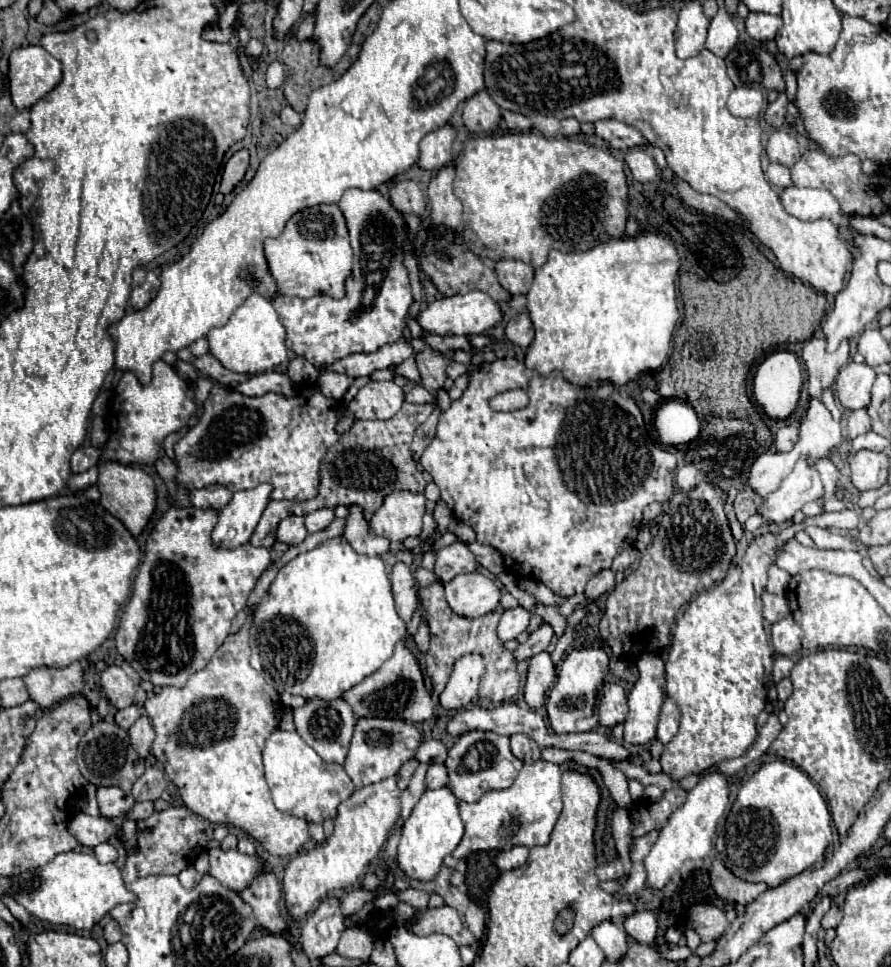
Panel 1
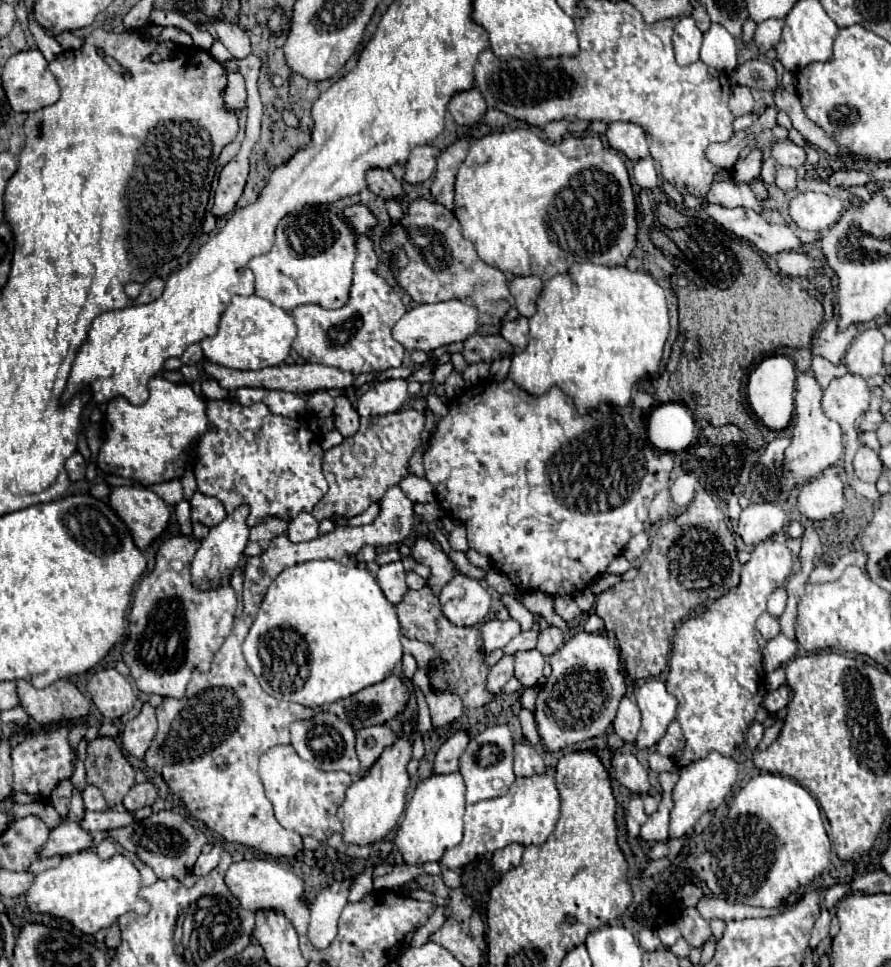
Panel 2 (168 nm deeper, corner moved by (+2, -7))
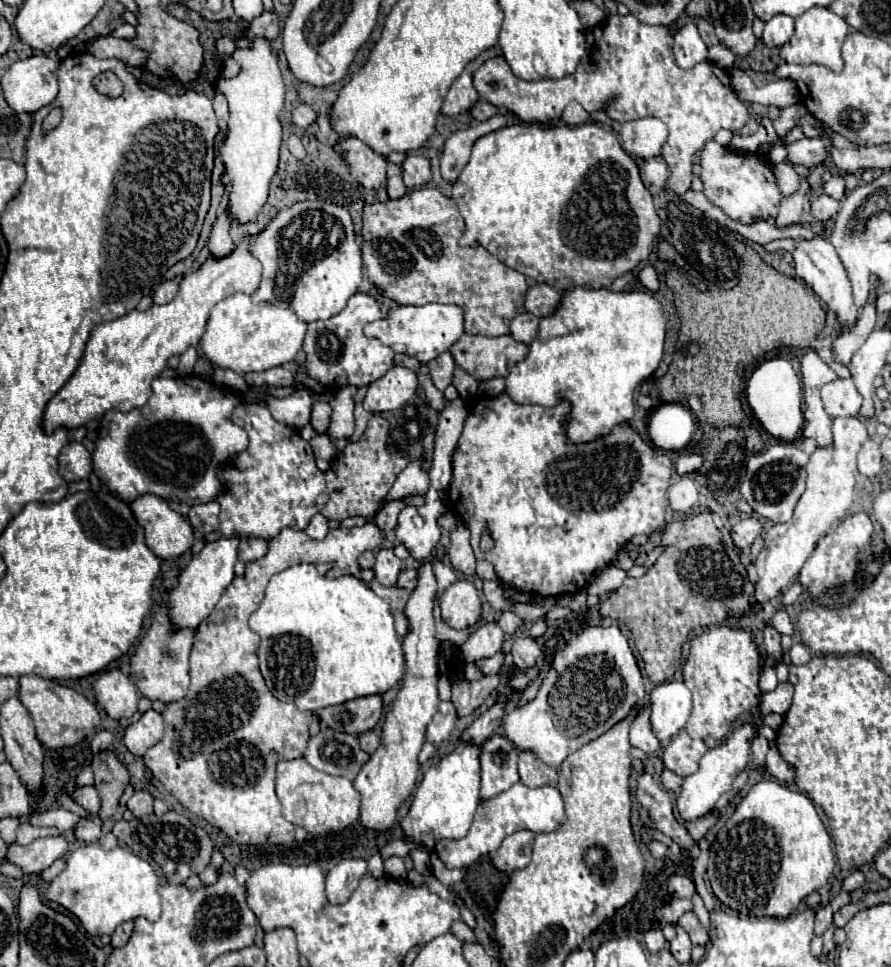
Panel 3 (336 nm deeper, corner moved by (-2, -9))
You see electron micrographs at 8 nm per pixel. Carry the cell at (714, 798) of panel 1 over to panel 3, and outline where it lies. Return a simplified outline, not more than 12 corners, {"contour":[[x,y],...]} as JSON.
{"contour":[[754,725],[734,729],[700,759],[676,795],[684,821],[700,819],[746,769]]}

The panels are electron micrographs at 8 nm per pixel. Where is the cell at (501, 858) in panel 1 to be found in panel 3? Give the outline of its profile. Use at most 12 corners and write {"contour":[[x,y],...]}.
{"contour":[[516,831],[492,857],[504,873],[524,869],[532,857],[532,831]]}

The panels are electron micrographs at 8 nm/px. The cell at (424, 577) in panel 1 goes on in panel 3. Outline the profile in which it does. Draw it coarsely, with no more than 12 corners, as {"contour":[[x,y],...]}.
{"contour":[[418,569],[402,571],[398,587],[416,589]]}

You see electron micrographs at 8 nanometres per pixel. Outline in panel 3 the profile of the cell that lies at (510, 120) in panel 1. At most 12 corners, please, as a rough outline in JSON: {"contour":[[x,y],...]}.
{"contour":[[480,99],[470,115],[476,121],[486,121],[498,115],[498,109],[486,99]]}

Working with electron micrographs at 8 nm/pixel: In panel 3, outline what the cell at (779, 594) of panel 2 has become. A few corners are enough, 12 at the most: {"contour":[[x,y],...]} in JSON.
{"contour":[[784,609],[774,613],[772,625],[782,635],[792,635],[794,627]]}

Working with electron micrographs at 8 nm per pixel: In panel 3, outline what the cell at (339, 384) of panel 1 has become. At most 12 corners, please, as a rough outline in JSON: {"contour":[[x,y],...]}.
{"contour":[[324,401],[314,403],[312,421],[318,433],[326,433],[332,407]]}

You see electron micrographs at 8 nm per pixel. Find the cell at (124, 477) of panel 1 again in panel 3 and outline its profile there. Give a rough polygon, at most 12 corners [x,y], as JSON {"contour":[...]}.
{"contour":[[156,495],[130,503],[148,547],[174,559],[192,547],[186,517]]}

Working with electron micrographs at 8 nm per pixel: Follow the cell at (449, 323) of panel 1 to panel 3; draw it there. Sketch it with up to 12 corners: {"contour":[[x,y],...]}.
{"contour":[[456,305],[398,307],[364,327],[396,353],[436,359],[464,335]]}

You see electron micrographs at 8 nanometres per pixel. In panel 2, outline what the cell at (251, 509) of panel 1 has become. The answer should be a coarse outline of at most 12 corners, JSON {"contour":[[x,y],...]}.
{"contour":[[240,505],[200,541],[192,585],[228,583],[248,541]]}

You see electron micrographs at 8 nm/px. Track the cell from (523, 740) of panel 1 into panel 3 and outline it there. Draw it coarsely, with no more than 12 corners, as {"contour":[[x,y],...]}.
{"contour":[[532,751],[520,753],[520,781],[556,787],[558,771]]}

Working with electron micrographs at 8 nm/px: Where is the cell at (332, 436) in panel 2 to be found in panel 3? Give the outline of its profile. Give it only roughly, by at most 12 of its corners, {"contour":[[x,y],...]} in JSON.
{"contour":[[332,437],[310,439],[316,463],[326,471],[336,455]]}

